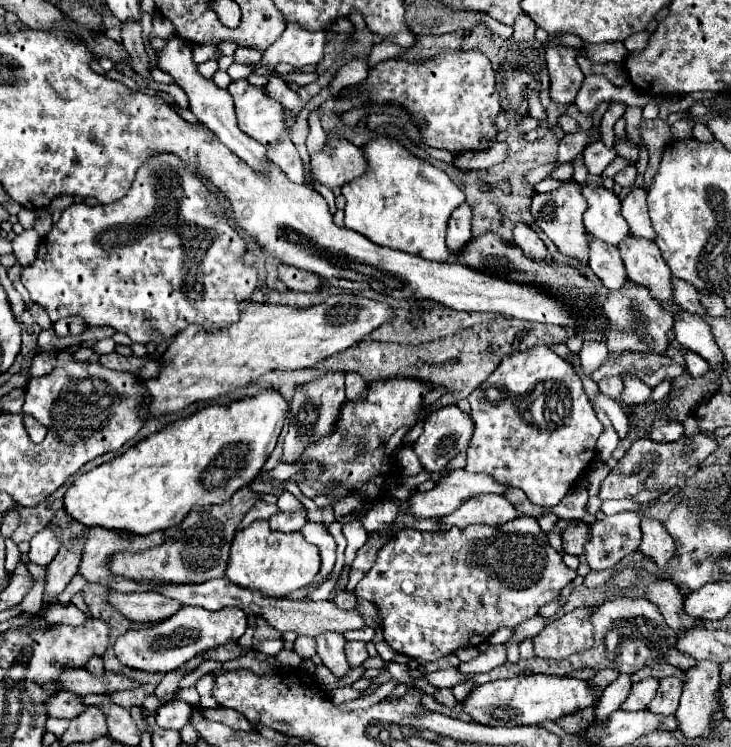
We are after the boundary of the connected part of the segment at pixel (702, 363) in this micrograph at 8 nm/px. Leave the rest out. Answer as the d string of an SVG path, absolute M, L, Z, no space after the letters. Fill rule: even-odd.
M687 352L685 354L685 364L687 364L687 370L691 376L703 376L711 366L707 360L703 360L699 354L695 352Z

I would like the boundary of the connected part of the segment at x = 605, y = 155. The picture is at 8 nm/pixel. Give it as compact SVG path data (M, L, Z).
M601 140L593 142L587 146L587 156L585 156L585 164L589 174L603 174L603 170L607 168L607 164L615 158L615 150L607 150L603 146Z

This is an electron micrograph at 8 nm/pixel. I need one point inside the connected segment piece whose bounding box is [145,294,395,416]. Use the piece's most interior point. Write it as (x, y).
(200, 365)

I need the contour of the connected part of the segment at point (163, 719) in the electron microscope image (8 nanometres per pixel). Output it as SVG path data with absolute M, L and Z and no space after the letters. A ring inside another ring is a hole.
M169 700L167 704L163 704L157 712L155 712L155 720L159 726L163 728L173 728L173 730L181 730L193 714L193 706L185 700Z

